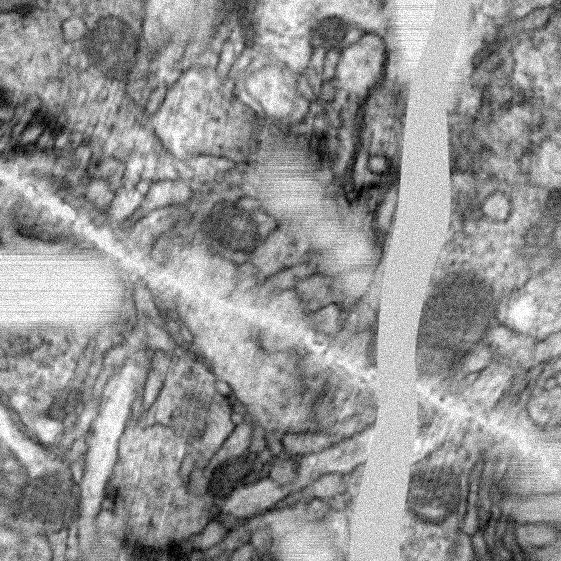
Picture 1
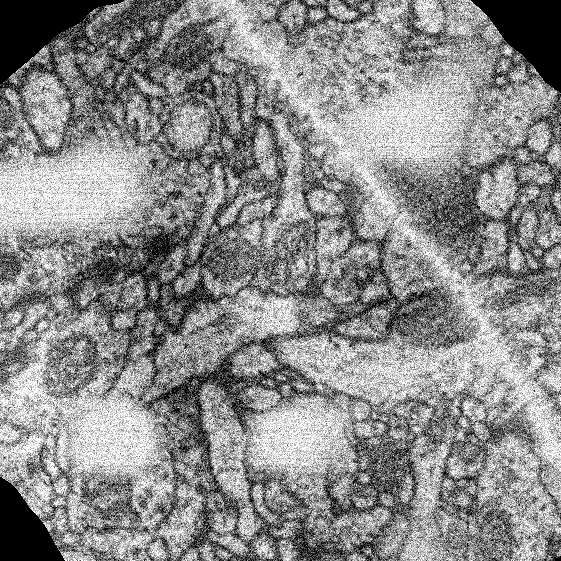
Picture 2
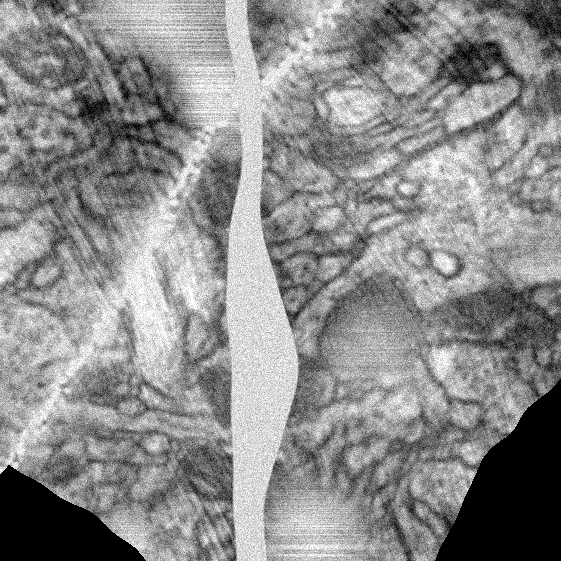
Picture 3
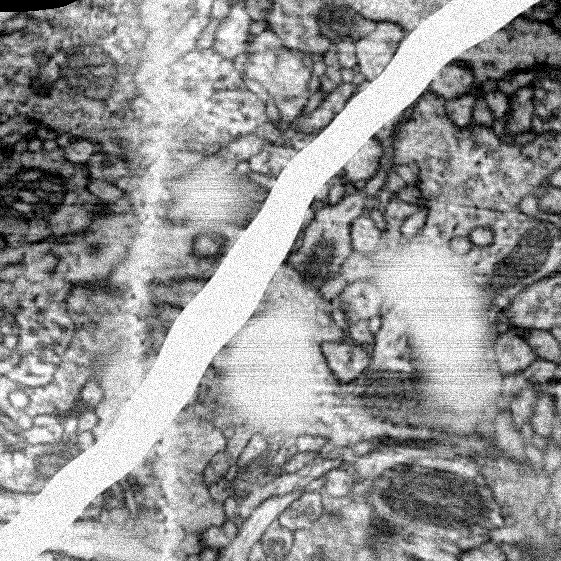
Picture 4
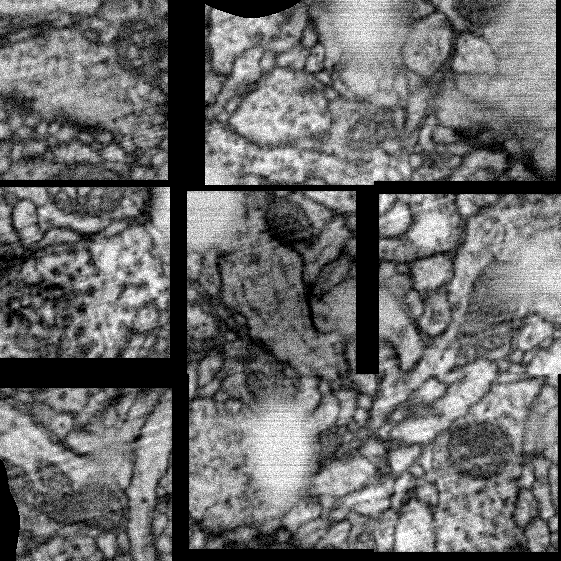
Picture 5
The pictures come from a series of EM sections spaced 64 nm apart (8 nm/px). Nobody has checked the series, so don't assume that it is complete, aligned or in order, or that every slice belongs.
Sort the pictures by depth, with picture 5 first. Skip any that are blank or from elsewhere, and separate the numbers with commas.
5, 1, 3, 4, 2

